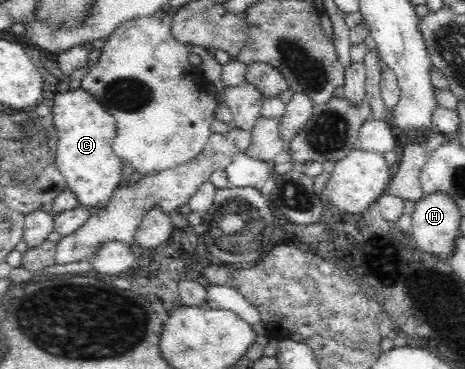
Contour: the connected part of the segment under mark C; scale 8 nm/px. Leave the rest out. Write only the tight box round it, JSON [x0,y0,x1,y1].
[51,87,121,208]

